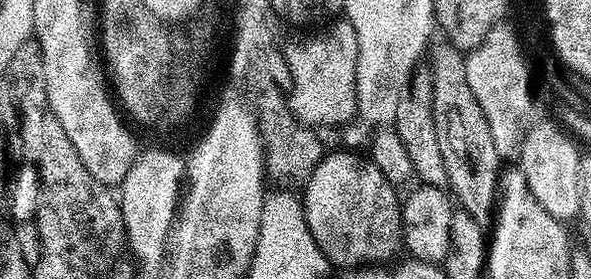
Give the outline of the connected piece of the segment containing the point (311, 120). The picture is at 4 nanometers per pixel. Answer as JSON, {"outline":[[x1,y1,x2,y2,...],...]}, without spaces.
{"outline":[[334,21,315,31,318,31,315,35,310,35,307,39,298,39,295,43,287,42,284,47,286,64,290,70,288,79,290,111,307,127,338,129,350,122,357,113,356,29,352,29,348,21]]}

